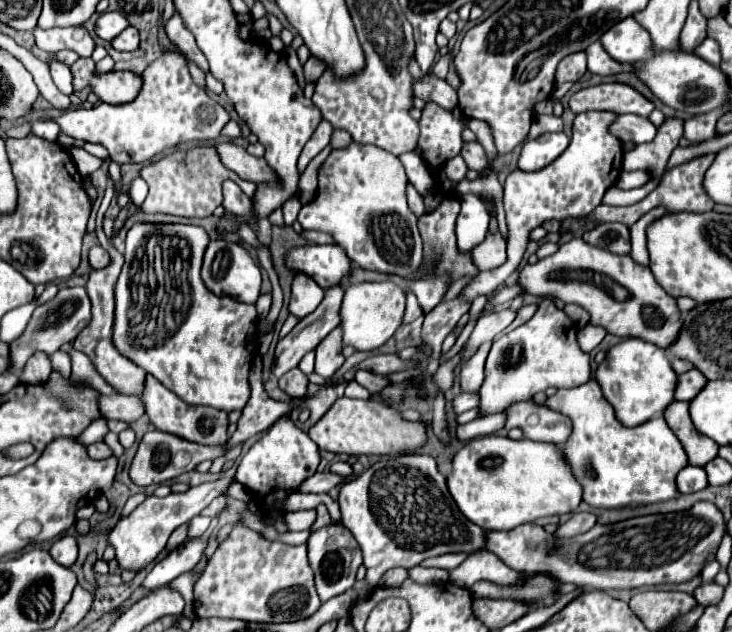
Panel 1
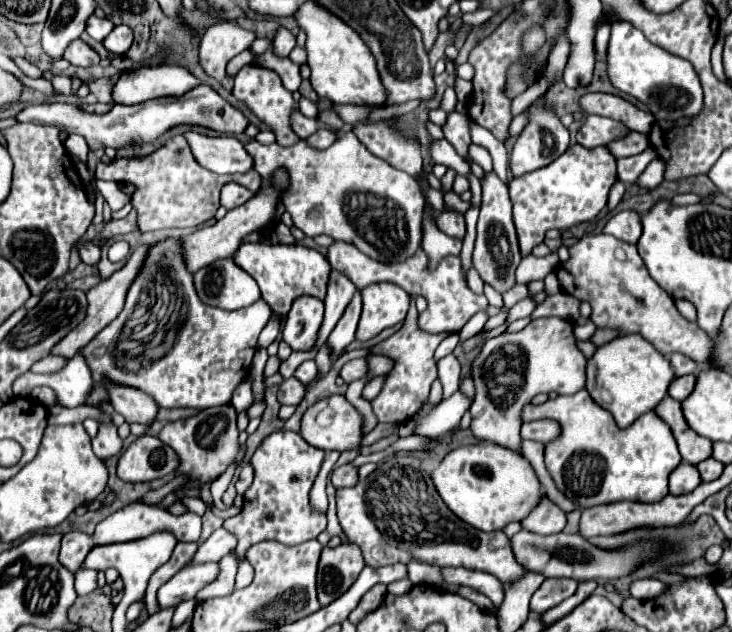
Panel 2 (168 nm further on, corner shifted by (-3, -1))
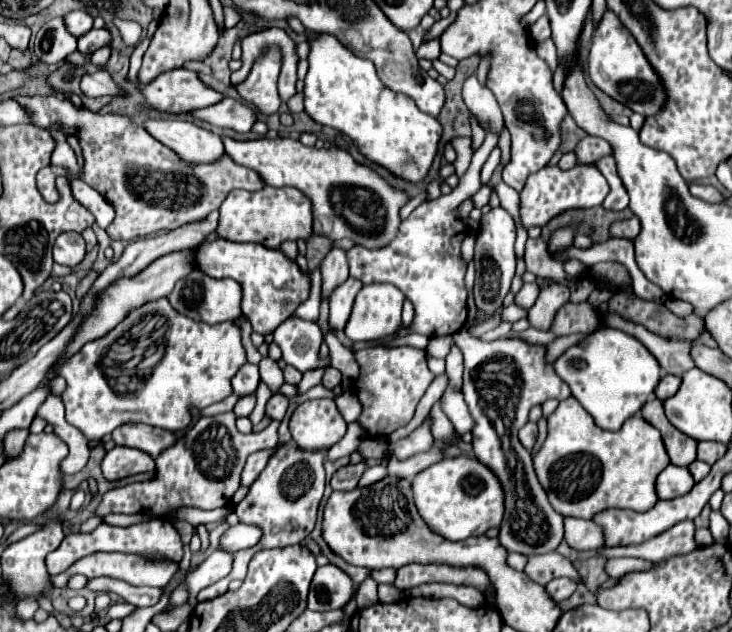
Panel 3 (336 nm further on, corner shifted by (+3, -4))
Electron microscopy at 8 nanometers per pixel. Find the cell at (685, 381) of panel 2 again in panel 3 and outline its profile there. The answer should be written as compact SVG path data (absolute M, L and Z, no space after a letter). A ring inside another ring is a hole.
M665 375L665 377L661 379L661 383L657 385L655 395L657 395L659 399L669 399L671 395L675 395L675 393L679 391L679 387L681 387L681 379L679 379L679 377L675 377L675 375Z

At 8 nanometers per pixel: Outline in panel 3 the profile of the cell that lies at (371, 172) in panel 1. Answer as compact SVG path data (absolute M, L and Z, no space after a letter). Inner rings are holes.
M223 137L227 155L243 167L257 171L269 187L295 187L309 197L313 205L313 235L329 239L351 239L367 249L387 247L401 227L401 207L409 203L409 195L389 185L375 169L355 161L347 151L331 145L323 149L305 147L297 139L253 139L235 141Z

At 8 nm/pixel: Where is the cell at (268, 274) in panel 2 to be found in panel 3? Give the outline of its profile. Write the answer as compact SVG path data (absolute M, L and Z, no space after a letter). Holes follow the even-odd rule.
M217 239L211 243L201 243L195 251L197 267L215 279L231 277L243 287L243 315L247 315L255 333L269 335L279 323L289 319L295 309L309 299L311 273L301 271L301 267L291 261L281 249L269 249L257 243L233 243L227 239Z

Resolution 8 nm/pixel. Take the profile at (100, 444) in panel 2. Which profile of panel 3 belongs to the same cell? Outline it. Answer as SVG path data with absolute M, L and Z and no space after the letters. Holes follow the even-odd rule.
M167 297L157 299L129 311L129 315L113 331L101 339L85 343L77 355L61 363L57 375L67 379L67 387L63 391L65 419L81 429L89 441L101 441L105 433L111 433L125 421L163 427L169 431L187 429L193 409L203 409L233 393L231 379L245 363L247 355L237 321L217 325L197 323L179 311L173 311Z

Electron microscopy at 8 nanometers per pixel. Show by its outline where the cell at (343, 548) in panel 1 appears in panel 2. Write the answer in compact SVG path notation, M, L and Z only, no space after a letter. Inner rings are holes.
M341 544L337 548L325 546L317 572L317 598L321 606L331 604L345 594L363 568L363 556L355 544Z

